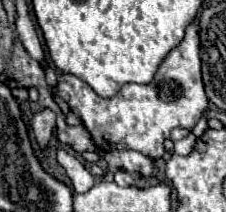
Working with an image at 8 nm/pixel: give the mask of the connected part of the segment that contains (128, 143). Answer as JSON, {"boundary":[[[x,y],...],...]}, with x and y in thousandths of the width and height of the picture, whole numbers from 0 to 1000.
{"boundary":[[[827,123],[819,179],[730,264],[686,368],[659,396],[544,396],[500,462],[447,462],[358,368],[270,340],[252,358],[252,396],[217,434],[305,491],[314,528],[358,557],[367,594],[394,613],[438,708],[606,708],[695,755],[730,736],[721,670],[730,651],[748,651],[757,613],[845,613],[925,500],[889,368],[885,175],[872,123]]]}

